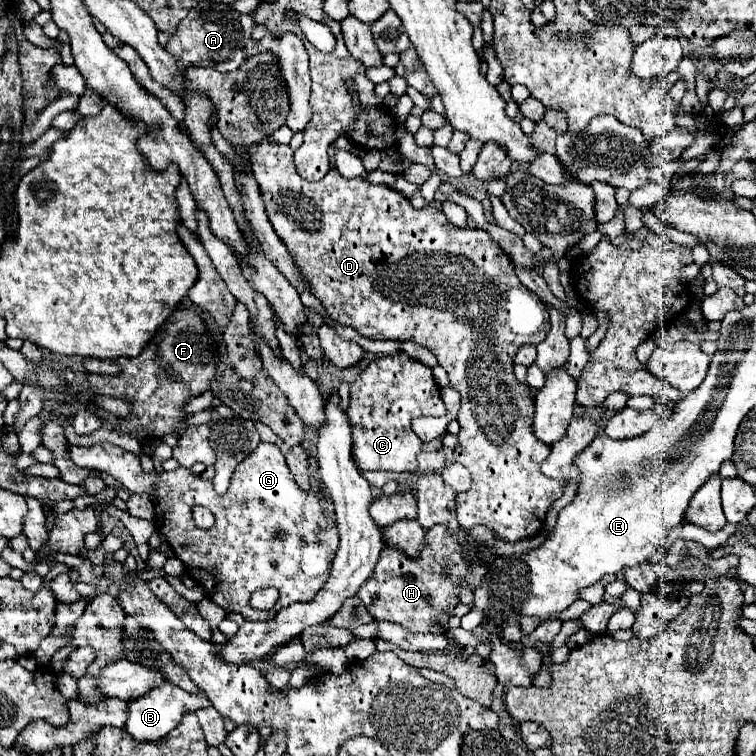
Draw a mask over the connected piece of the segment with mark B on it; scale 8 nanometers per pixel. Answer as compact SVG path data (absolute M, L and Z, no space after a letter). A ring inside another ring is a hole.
M169 683L161 689L153 689L153 693L147 693L145 697L127 701L127 719L121 729L137 741L157 741L157 739L165 737L165 733L169 733L171 729L175 729L179 725L185 709L197 711L207 705L209 705L209 699L205 697L205 693L187 693L181 687Z

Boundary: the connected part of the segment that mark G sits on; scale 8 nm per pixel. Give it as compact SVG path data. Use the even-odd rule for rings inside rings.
M97 443L93 447L69 447L73 461L81 467L105 471L113 475L121 485L125 485L131 493L147 493L155 505L155 525L167 537L167 543L175 551L175 555L183 561L185 571L207 591L209 599L221 605L225 611L241 613L249 621L265 621L271 619L281 607L287 607L295 601L311 601L315 593L325 585L329 577L331 563L337 553L337 525L333 519L333 505L329 495L321 497L309 495L301 491L289 473L283 453L273 443L259 443L253 453L249 453L237 467L231 479L231 485L225 495L217 495L213 491L211 481L203 481L195 477L189 469L179 467L171 473L143 473L139 457L131 451L125 451L111 443ZM203 505L215 515L215 525L211 529L199 529L193 523L191 507ZM261 587L275 587L279 591L279 599L269 613L261 613L259 609L249 607L251 593Z

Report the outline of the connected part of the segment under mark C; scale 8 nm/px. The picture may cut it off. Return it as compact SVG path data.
M403 351L397 355L383 355L367 365L367 369L351 383L351 397L349 397L349 419L353 425L353 459L361 471L417 471L417 455L425 451L427 443L423 443L415 431L411 429L411 421L423 415L443 415L447 411L441 395L439 385L433 381L433 373L421 361L407 357Z

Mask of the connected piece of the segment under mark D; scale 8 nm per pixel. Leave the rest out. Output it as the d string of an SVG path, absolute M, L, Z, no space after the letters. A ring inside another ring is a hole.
M265 139L265 141L261 141L261 145L255 145L253 153L251 153L251 161L253 161L253 165L257 165L257 173L253 173L253 175L259 183L261 197L265 201L265 211L269 215L269 221L271 221L275 233L281 237L281 241L291 251L291 257L297 263L299 273L311 285L311 293L321 301L327 315L333 317L335 321L339 321L341 325L353 327L357 333L361 333L363 337L373 339L373 341L387 341L387 339L405 339L405 341L409 341L411 339L411 341L417 341L419 345L425 345L439 359L439 365L447 371L451 387L455 387L459 391L461 409L459 409L457 421L461 425L461 431L457 435L459 445L455 447L455 459L457 459L457 463L465 465L469 469L471 477L473 477L473 487L469 491L457 495L457 521L459 521L459 525L467 527L467 529L471 529L475 525L485 525L499 539L511 541L511 543L537 535L543 529L545 515L547 515L549 507L553 505L555 499L559 499L563 495L563 487L567 485L567 481L557 481L557 479L545 477L541 473L541 463L549 455L551 447L545 441L537 439L535 433L533 433L535 405L521 405L521 397L517 397L517 389L511 389L511 357L515 357L515 353L521 345L541 343L545 339L545 333L549 333L549 313L545 309L545 303L541 299L537 303L537 293L525 289L525 285L521 285L521 281L517 281L517 275L513 273L513 267L509 265L509 261L505 261L505 253L501 251L501 247L489 237L489 233L485 233L481 229L471 229L471 227L459 229L459 227L451 225L447 221L447 217L443 215L443 211L439 211L435 207L415 209L409 203L409 199L403 197L399 191L389 189L387 185L369 183L363 177L347 179L337 169L335 171L331 169L321 181L309 183L295 171L293 149L289 145L277 143L273 139Z

